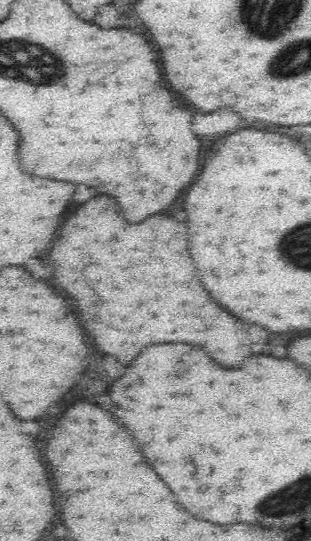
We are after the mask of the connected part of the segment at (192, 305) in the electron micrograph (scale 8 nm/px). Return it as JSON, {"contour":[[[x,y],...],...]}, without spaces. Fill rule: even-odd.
{"contour":[[[97,195],[65,219],[49,251],[49,259],[55,281],[67,293],[67,299],[75,299],[75,309],[81,315],[85,331],[101,351],[115,355],[121,365],[129,365],[147,345],[179,341],[205,349],[209,357],[223,367],[239,367],[243,359],[251,355],[249,325],[229,315],[201,287],[187,251],[187,225],[173,217],[157,213],[141,223],[129,223],[113,197]]]}

